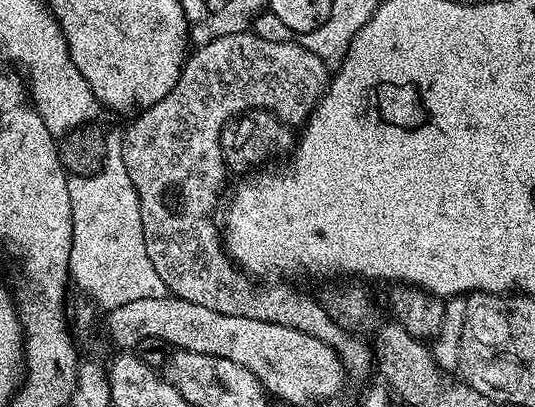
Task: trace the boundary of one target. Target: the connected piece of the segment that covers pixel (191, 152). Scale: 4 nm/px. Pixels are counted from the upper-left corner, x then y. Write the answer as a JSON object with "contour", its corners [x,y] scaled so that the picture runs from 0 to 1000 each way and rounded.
{"contour":[[[471,74],[449,76],[447,81],[432,81],[424,91],[409,91],[402,101],[394,101],[379,115],[370,115],[348,143],[346,160],[338,170],[338,187],[327,209],[327,219],[320,229],[312,229],[312,238],[305,238],[305,248],[297,248],[290,258],[269,265],[254,285],[256,295],[243,307],[234,322],[234,344],[226,351],[226,373],[222,388],[232,400],[241,442],[249,450],[249,462],[256,467],[256,482],[264,496],[264,541],[267,543],[267,582],[275,602],[275,631],[282,631],[282,651],[290,651],[290,671],[305,690],[308,715],[318,727],[340,735],[342,740],[357,740],[364,749],[379,749],[385,759],[402,759],[402,769],[424,769],[439,779],[469,779],[484,789],[499,789],[501,794],[520,794],[521,799],[536,799],[544,808],[559,808],[566,818],[574,818],[591,833],[602,833],[615,853],[621,853],[624,867],[637,880],[637,894],[647,907],[654,924],[682,921],[701,892],[701,872],[693,860],[688,840],[680,843],[665,821],[654,818],[650,811],[636,806],[634,799],[622,794],[615,774],[607,767],[600,744],[591,732],[568,725],[563,715],[553,715],[548,705],[538,705],[538,693],[533,690],[503,690],[497,705],[479,705],[475,688],[467,683],[460,668],[452,666],[434,636],[428,634],[428,619],[417,604],[417,577],[398,550],[398,538],[391,526],[398,518],[398,506],[404,504],[404,479],[411,474],[413,457],[421,450],[421,430],[424,432],[424,413],[421,388],[413,373],[413,319],[421,314],[421,305],[430,292],[441,292],[445,283],[456,283],[460,273],[505,273],[510,283],[518,283],[527,300],[540,307],[548,317],[561,314],[570,295],[578,290],[578,280],[593,265],[593,253],[598,251],[600,236],[606,233],[609,211],[619,192],[617,167],[607,162],[607,155],[591,138],[589,130],[578,128],[570,115],[564,115],[561,103],[546,101],[531,106],[529,101],[507,101],[493,84],[473,86]]]}

